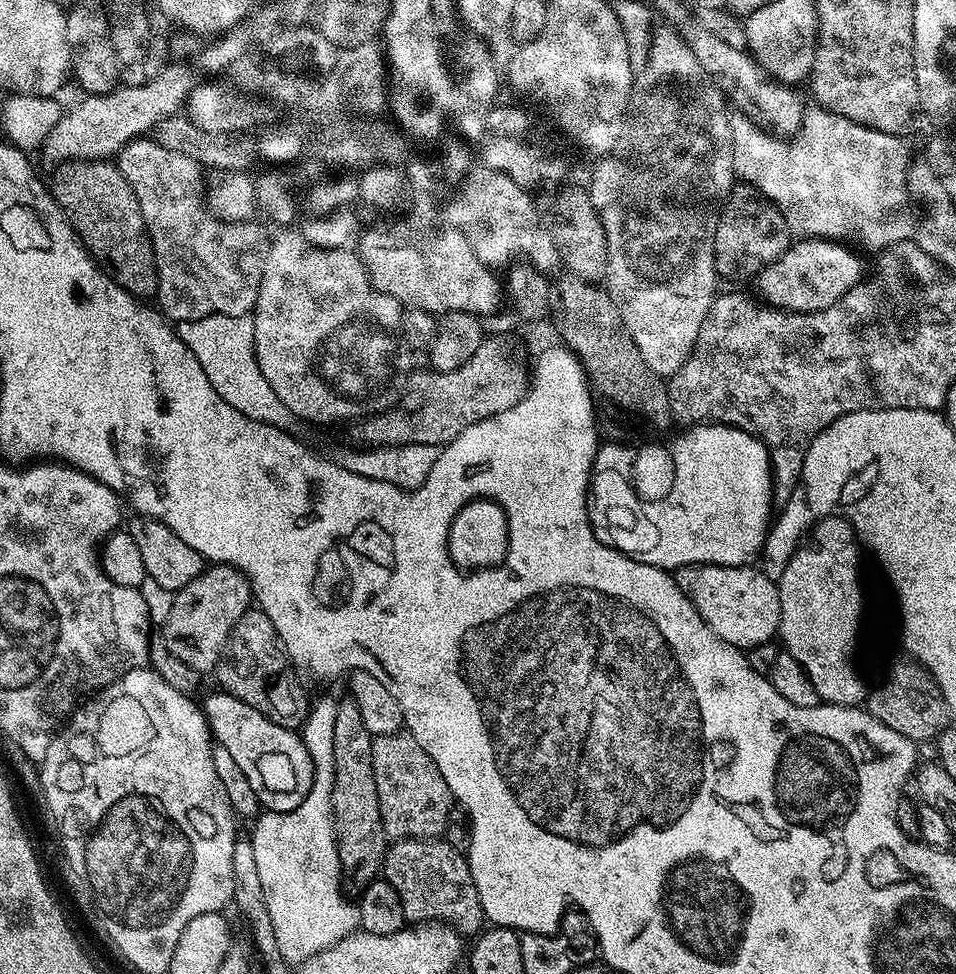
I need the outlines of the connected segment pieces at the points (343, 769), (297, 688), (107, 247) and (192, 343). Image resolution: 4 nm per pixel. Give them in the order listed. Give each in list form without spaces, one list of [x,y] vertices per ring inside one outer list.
[[[351,698],[341,699],[338,703],[337,721],[334,722],[334,790],[332,791],[332,825],[336,831],[338,858],[342,876],[357,886],[363,886],[381,875],[384,855],[388,853],[390,843],[382,826],[382,814],[378,806],[378,786],[374,783],[374,754],[372,741],[374,737],[366,730],[366,722],[362,722],[362,714],[358,712],[358,702]]]
[[[249,610],[242,614],[242,618],[238,618],[238,626],[234,626],[226,642],[214,679],[220,683],[217,685],[223,691],[254,706],[254,710],[270,718],[270,722],[283,728],[303,729],[310,700],[309,697],[304,697],[305,685],[298,679],[296,669],[284,653],[278,634],[274,630],[274,622],[270,622],[264,612]]]
[[[73,160],[65,161],[55,167],[50,191],[56,204],[62,209],[68,224],[75,229],[81,244],[91,253],[105,275],[111,277],[116,284],[137,298],[153,295],[157,286],[156,259],[153,246],[145,230],[145,219],[138,205],[137,195],[126,178],[122,177],[119,167],[110,160]]]
[[[207,316],[201,320],[182,320],[175,325],[180,340],[186,342],[188,349],[198,358],[198,366],[206,370],[210,386],[242,414],[258,422],[273,424],[276,428],[291,429],[298,417],[284,405],[282,398],[270,390],[270,382],[262,374],[254,346],[254,322],[247,316]]]

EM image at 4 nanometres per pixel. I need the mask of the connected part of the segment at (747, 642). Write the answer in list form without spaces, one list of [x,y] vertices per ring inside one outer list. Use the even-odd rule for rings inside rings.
[[[689,564],[679,569],[678,583],[706,621],[725,644],[741,650],[756,648],[775,637],[780,630],[780,590],[777,581],[767,571],[755,572],[755,567]]]

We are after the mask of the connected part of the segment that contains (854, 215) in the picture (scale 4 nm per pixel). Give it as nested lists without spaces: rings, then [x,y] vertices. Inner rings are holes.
[[[819,106],[805,111],[799,130],[788,139],[761,128],[751,118],[740,119],[744,120],[736,118],[732,121],[735,175],[743,183],[757,188],[778,209],[782,218],[786,218],[786,226],[793,237],[847,242],[860,250],[869,248],[872,254],[903,240],[913,239],[918,220],[914,212],[912,216],[908,166],[914,156],[908,153],[909,141],[905,137],[882,134]]]

